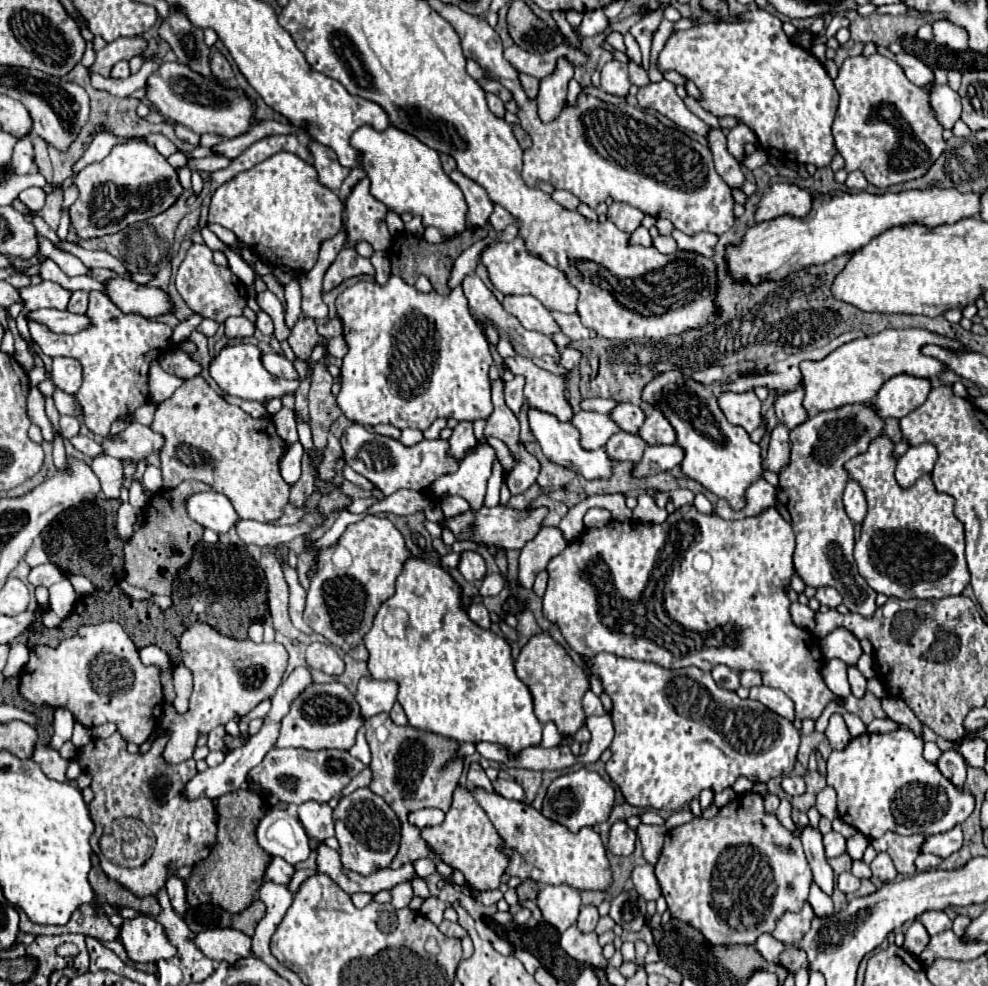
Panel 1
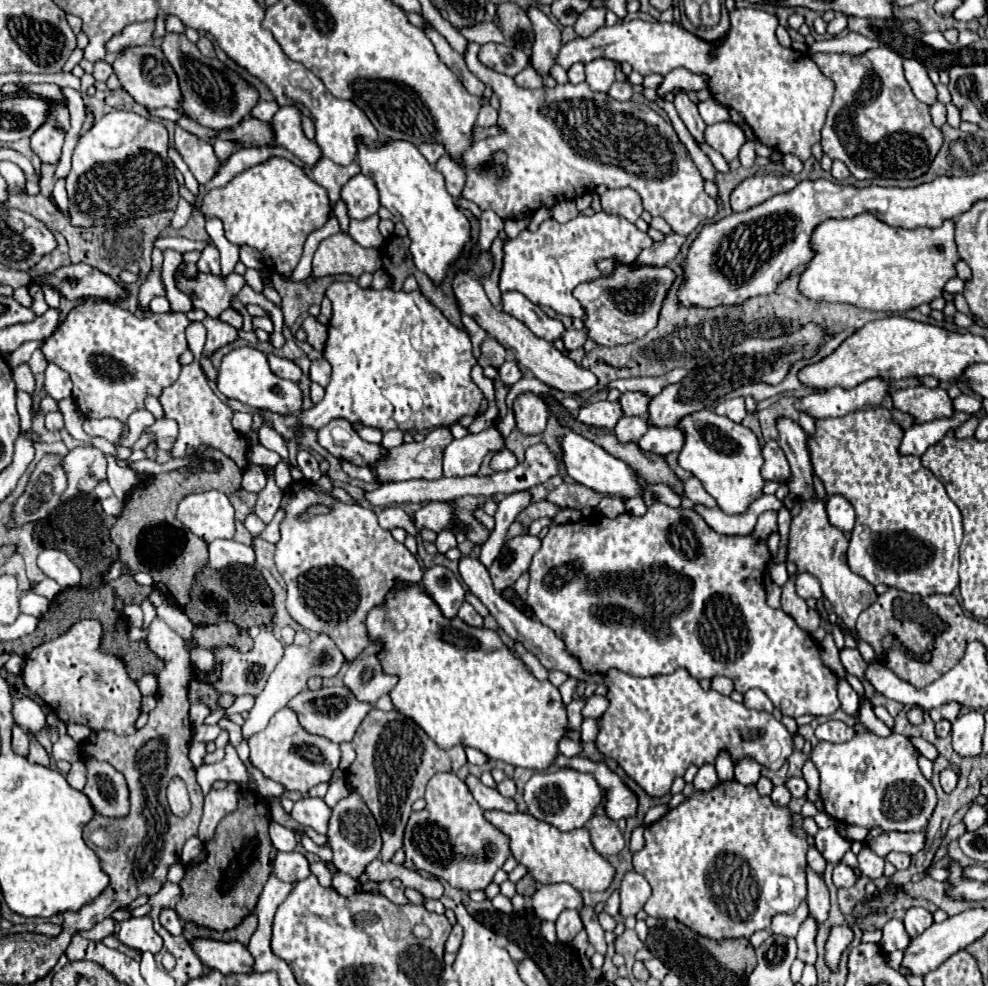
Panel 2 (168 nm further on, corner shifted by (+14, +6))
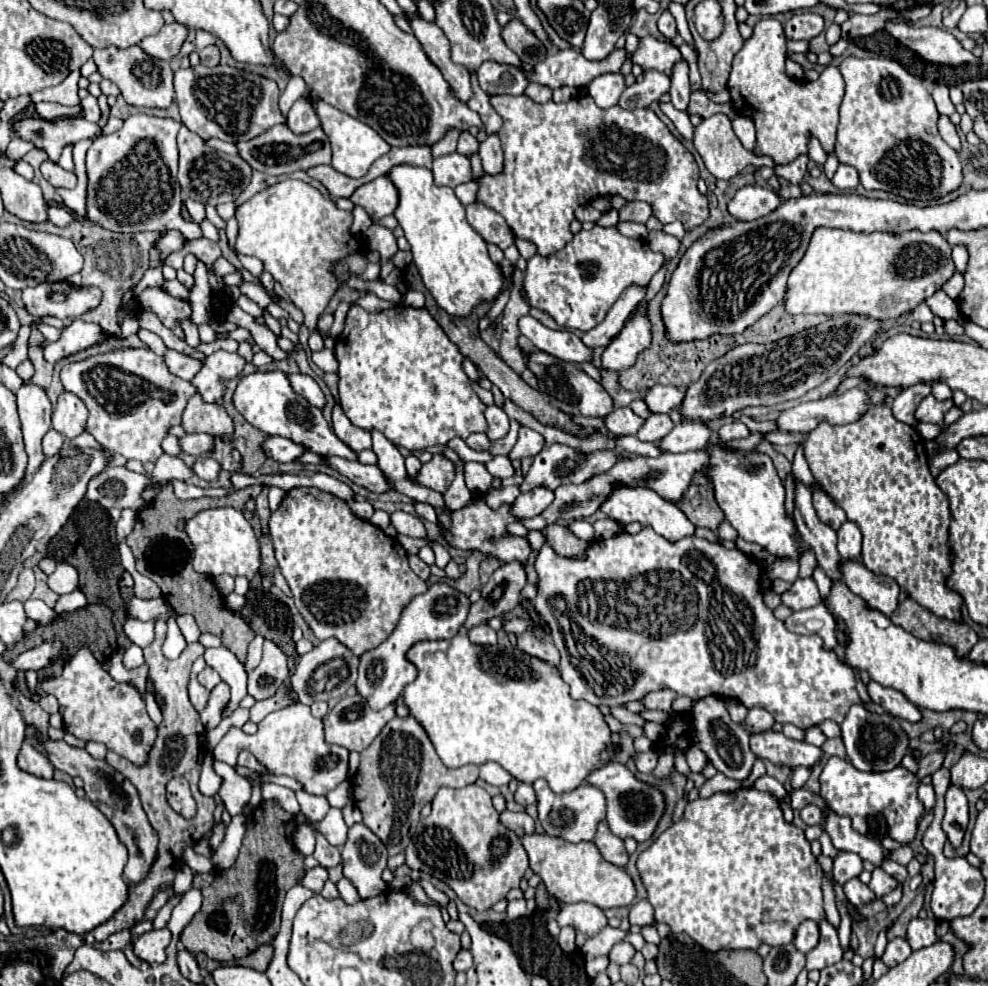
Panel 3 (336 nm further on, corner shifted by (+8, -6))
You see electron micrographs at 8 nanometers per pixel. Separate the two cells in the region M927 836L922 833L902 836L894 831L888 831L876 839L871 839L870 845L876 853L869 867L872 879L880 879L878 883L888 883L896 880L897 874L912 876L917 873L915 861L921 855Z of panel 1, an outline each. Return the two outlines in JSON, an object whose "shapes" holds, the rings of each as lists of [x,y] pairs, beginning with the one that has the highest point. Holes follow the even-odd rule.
{"shapes":[[[[888,831],[876,839],[871,839],[870,845],[876,853],[887,853],[891,857],[897,874],[912,876],[917,873],[915,861],[921,855],[927,836],[922,833],[902,836],[894,831]]],[[[877,853],[875,859],[869,867],[872,873],[872,879],[880,879],[878,883],[888,883],[896,880],[897,872],[891,857],[887,853]]]]}

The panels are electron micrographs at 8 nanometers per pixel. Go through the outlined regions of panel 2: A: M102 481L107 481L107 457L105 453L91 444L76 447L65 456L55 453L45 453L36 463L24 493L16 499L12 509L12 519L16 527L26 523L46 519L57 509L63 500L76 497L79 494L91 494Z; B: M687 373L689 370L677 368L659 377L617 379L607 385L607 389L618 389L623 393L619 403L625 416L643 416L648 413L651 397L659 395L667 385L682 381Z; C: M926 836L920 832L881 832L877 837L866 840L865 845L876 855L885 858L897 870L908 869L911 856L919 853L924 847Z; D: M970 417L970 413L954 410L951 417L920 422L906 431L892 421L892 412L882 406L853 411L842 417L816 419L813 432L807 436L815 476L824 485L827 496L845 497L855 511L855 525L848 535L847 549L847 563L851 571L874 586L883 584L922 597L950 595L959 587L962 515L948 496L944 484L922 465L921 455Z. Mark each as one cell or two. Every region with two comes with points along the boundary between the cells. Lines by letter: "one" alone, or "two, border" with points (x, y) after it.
A: two, border (63, 456), (62, 465), (66, 471), (67, 480), (67, 486), (62, 494), (63, 499)
B: two, border (623, 394), (627, 391), (639, 390), (645, 392), (650, 397)
C: two, border (911, 855), (906, 852), (891, 851), (884, 857)
D: two, border (905, 431), (899, 450), (904, 454), (920, 456)

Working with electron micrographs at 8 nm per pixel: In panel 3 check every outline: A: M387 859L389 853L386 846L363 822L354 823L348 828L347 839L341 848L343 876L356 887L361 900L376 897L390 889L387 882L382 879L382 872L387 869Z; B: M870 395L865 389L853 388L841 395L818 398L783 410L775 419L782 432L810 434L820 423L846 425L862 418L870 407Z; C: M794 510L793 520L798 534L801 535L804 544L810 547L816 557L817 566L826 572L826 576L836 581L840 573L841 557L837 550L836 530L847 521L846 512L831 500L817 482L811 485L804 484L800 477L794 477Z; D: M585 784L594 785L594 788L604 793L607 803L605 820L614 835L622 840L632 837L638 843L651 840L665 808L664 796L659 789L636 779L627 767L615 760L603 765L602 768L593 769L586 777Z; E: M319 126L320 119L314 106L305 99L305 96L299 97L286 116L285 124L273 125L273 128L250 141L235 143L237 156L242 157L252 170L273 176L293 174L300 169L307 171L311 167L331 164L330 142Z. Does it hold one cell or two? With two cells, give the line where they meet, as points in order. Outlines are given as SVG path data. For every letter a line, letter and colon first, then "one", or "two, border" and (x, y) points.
A: one
B: one
C: two, border (811, 486), (811, 500), (815, 513), (825, 524), (835, 530)
D: one
E: two, border (285, 123), (294, 133), (298, 134), (308, 132), (318, 126)

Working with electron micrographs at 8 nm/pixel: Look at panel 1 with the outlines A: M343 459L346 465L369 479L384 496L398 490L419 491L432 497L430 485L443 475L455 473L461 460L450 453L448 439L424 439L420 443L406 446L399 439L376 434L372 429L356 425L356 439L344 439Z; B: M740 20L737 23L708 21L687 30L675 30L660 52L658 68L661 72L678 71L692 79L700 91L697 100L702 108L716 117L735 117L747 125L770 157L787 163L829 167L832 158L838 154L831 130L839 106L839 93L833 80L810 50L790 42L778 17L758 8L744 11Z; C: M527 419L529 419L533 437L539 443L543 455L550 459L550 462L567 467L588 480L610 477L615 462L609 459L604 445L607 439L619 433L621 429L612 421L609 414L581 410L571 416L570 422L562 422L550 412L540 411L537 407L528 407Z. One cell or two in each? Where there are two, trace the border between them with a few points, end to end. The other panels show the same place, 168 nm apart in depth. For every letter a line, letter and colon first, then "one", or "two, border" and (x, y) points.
A: one
B: one
C: two, border (571, 422), (578, 431), (578, 442), (584, 448), (589, 450), (603, 447)

